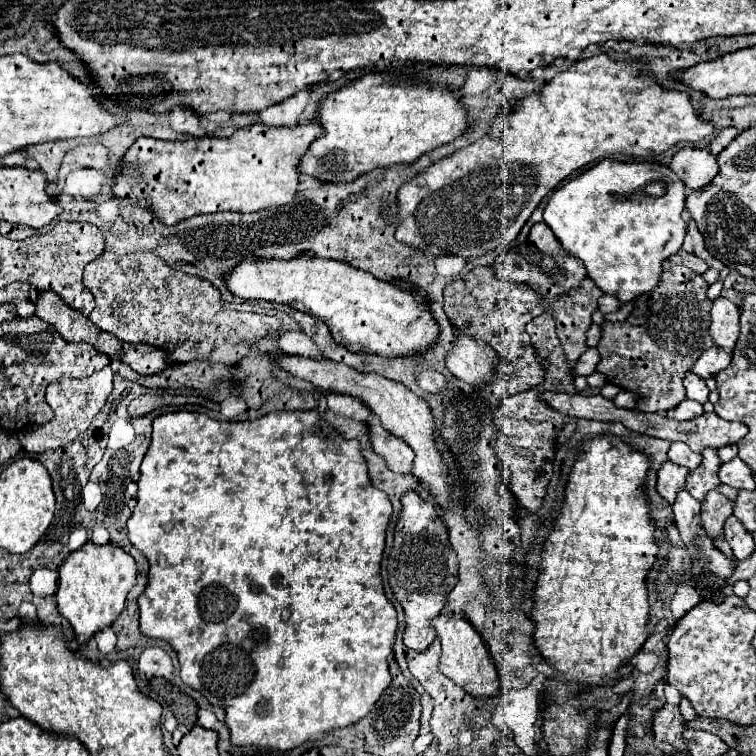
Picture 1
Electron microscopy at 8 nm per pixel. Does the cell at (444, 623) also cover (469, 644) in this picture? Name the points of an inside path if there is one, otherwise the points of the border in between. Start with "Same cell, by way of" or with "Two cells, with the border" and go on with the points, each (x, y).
Same cell, by way of (453, 634)

